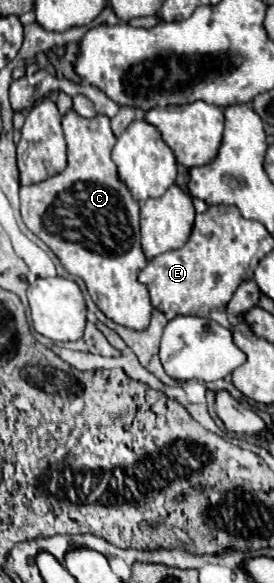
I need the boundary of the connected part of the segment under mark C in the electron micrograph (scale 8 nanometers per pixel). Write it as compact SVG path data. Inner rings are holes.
M68 111L62 117L62 129L68 145L68 167L64 173L54 175L42 183L20 187L20 215L26 227L42 239L52 253L60 259L62 267L80 279L84 279L90 297L96 307L114 323L124 325L128 329L146 329L152 317L152 305L148 291L142 283L138 283L138 273L148 263L142 247L140 247L140 207L132 199L126 185L118 179L116 165L110 157L110 151L116 143L116 137L110 131L110 119L106 115L96 115L94 119L84 119L76 111Z

